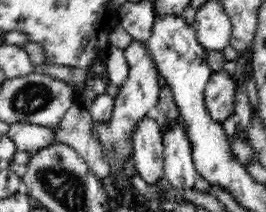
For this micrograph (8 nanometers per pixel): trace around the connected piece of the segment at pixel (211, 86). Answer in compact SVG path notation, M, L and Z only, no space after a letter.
M223 69L212 72L205 85L205 107L214 122L223 123L230 117L235 118L237 82Z

